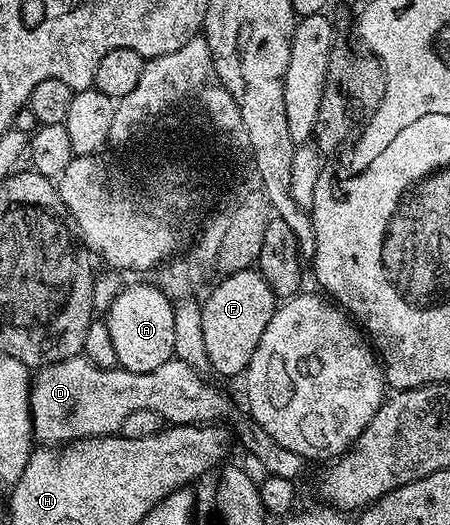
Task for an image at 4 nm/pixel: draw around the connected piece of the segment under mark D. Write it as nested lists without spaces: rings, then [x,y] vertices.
[[[83,356],[67,358],[35,371],[30,382],[32,437],[45,446],[80,442],[83,438],[107,438],[120,429],[122,420],[134,412],[149,410],[173,426],[220,424],[232,418],[231,429],[240,433],[240,442],[260,461],[265,475],[273,478],[299,479],[304,470],[305,455],[282,448],[252,416],[236,406],[216,386],[204,379],[201,371],[190,368],[178,357],[172,357],[154,372],[130,372],[119,368],[96,367]]]

